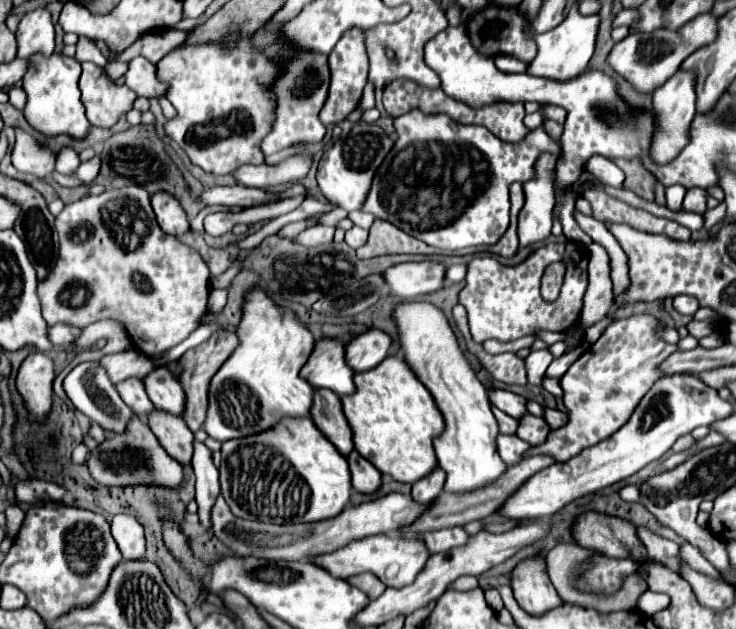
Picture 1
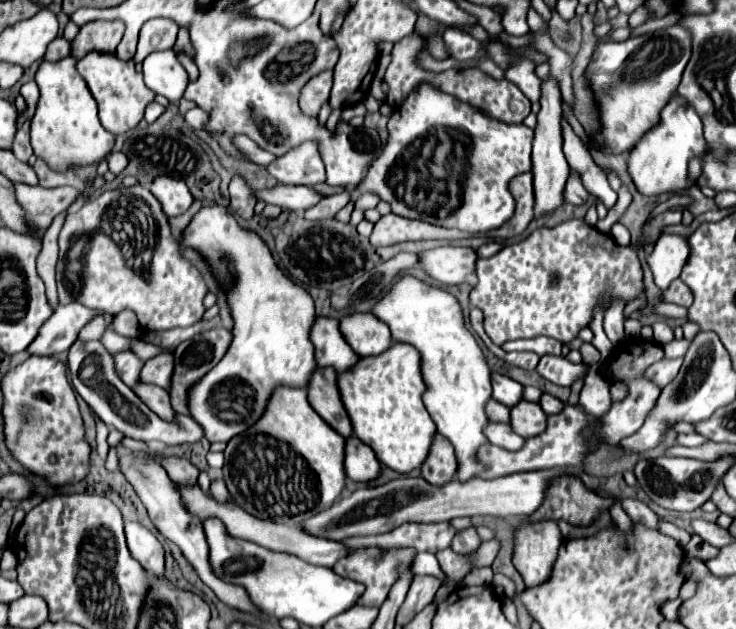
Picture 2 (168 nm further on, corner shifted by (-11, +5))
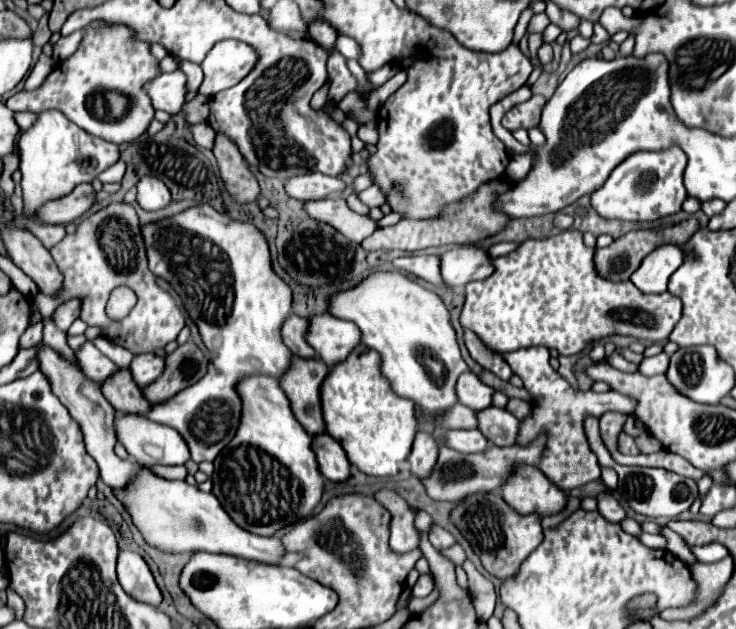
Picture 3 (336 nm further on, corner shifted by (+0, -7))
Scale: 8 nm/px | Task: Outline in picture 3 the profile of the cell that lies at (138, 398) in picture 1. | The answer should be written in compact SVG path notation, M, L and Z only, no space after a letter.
M87 342L81 350L77 350L77 360L85 376L89 376L89 380L97 384L103 384L111 374L119 370L119 366L113 364L107 356L103 356L91 342Z

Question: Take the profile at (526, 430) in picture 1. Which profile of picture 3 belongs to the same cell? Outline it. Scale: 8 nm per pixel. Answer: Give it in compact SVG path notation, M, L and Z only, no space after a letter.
M491 406L487 410L477 412L477 418L479 418L479 430L491 444L495 446L517 444L521 420L517 420L509 410Z

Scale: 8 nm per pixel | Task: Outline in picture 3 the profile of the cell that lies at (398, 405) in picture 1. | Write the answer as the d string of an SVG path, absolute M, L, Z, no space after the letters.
M365 346L357 348L357 352L353 352L353 356L345 360L345 364L337 364L325 378L325 384L321 386L321 406L327 434L333 436L345 448L345 454L349 456L349 462L353 466L357 466L369 476L397 476L401 462L405 462L411 452L419 420L415 416L413 402L393 392L389 380L381 372L381 362L383 360L375 350Z

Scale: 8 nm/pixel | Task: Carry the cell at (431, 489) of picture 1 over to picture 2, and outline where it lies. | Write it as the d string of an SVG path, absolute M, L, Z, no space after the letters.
M438 432L432 438L430 452L422 464L422 476L430 484L446 484L456 474L456 456L452 452L452 444L444 440Z

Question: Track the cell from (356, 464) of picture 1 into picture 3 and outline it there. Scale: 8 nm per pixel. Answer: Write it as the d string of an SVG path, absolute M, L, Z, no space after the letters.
M329 434L313 438L313 450L317 452L317 462L321 464L321 474L333 482L343 482L351 478L351 462L345 456L343 446Z

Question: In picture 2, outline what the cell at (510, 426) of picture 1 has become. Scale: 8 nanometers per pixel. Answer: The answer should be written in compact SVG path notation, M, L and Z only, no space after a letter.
M488 400L486 412L488 412L490 422L510 422L510 408L496 400Z

